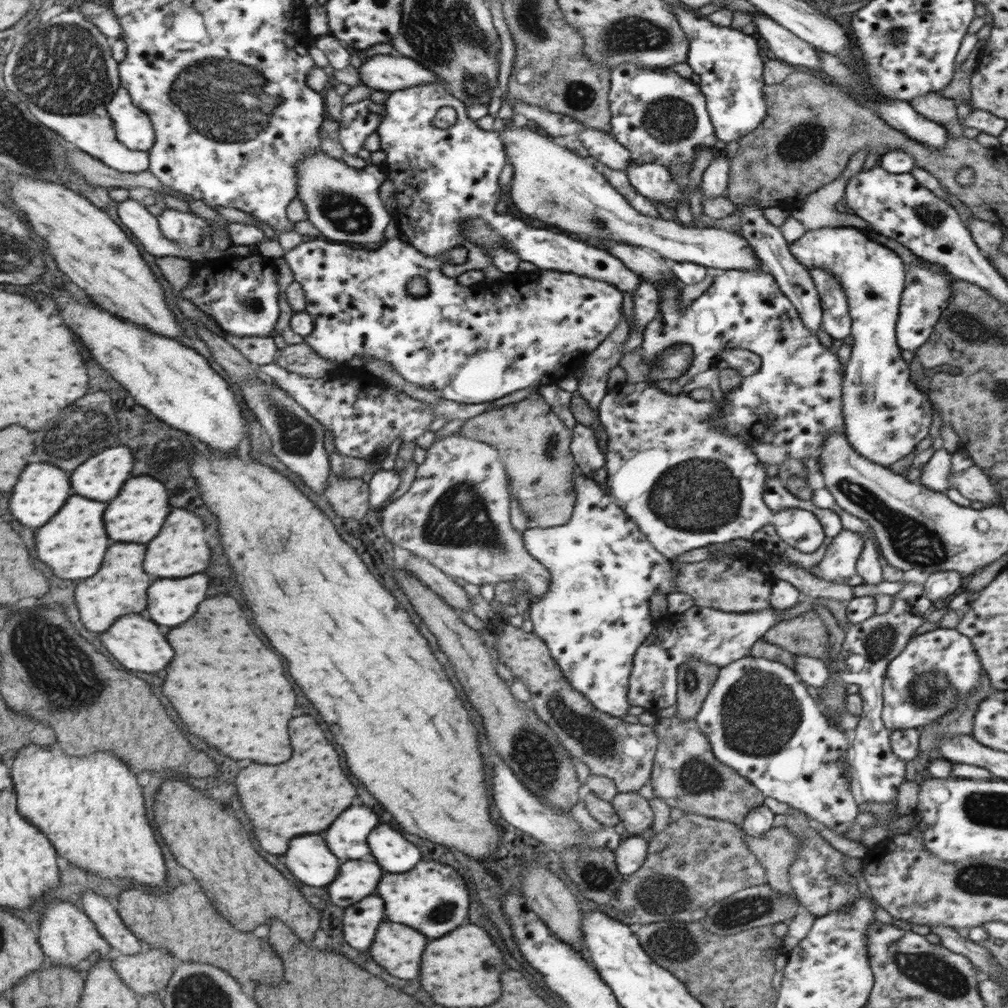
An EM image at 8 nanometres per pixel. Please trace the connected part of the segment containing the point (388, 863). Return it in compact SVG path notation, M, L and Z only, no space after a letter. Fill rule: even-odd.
M385 824L377 826L377 834L373 834L369 842L373 842L373 858L377 858L387 872L407 872L421 858L411 842Z

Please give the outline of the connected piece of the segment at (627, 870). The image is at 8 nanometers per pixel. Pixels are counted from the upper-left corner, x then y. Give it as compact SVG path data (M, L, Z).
M630 836L620 841L617 848L614 848L614 863L619 874L631 876L643 860L646 860L648 843L638 836Z

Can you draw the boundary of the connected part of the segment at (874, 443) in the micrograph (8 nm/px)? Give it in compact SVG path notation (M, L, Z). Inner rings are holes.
M851 227L819 228L805 230L804 234L788 246L791 256L807 267L820 268L831 274L831 277L841 285L847 310L851 319L850 335L853 344L850 347L850 355L845 363L842 376L843 418L846 429L844 437L849 446L863 458L877 463L879 466L888 467L901 456L909 454L913 446L927 436L927 428L933 422L931 418L931 404L929 400L919 392L913 382L909 380L907 364L899 356L899 348L895 346L893 326L897 318L897 304L899 294L903 291L903 276L907 276L903 270L903 262L899 256L887 247L875 243L865 237L863 231Z

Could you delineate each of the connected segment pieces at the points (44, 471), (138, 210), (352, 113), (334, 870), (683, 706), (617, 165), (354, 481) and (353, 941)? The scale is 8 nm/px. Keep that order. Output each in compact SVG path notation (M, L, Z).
M45 462L29 464L29 470L21 474L17 494L13 494L11 498L11 512L23 526L41 528L43 524L49 522L49 518L53 518L65 506L67 498L73 494L75 492L71 490L71 472L65 474L61 468L45 464Z
M129 199L118 204L118 216L121 223L139 240L141 246L155 257L176 256L189 259L192 262L205 256L209 261L225 259L225 250L213 247L182 246L167 238L159 225L158 214L153 214L138 200Z
M369 99L343 105L340 129L337 138L344 151L351 156L363 149L365 137L375 132L381 117L384 115L384 102L376 104Z
M319 834L293 838L285 856L287 868L307 886L329 886L341 868L341 860L329 850Z
M690 657L677 674L677 691L675 702L675 719L677 722L692 720L707 697L707 692L715 684L719 670L715 665L701 662L701 659Z
M585 127L576 132L575 138L581 141L581 147L587 156L599 161L609 169L625 172L625 166L631 160L630 153L627 148L615 142L610 134Z
M332 475L328 478L324 495L330 499L331 506L345 518L357 520L367 512L367 484L361 477L343 478Z
M365 898L365 902L357 902L357 906L349 906L345 912L343 932L346 942L351 948L355 948L353 952L369 948L375 926L383 920L381 898Z

